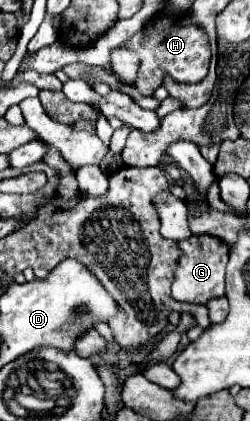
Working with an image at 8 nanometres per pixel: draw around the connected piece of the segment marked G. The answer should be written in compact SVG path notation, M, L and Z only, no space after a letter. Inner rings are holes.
M191 235L179 241L183 255L179 257L173 281L173 297L185 303L207 303L213 297L225 295L225 265L229 259L229 247L211 235Z

